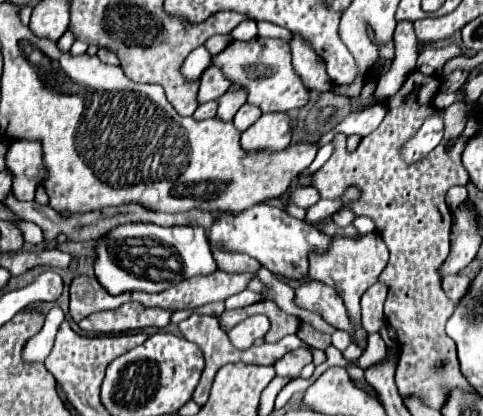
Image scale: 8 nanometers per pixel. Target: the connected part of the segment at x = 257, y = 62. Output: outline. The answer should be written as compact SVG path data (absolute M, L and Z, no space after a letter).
M251 39L251 41L231 41L219 55L213 55L211 65L219 67L223 75L237 87L247 91L247 103L257 105L261 113L277 113L299 109L307 103L307 89L301 79L297 79L291 67L289 45L281 39Z

